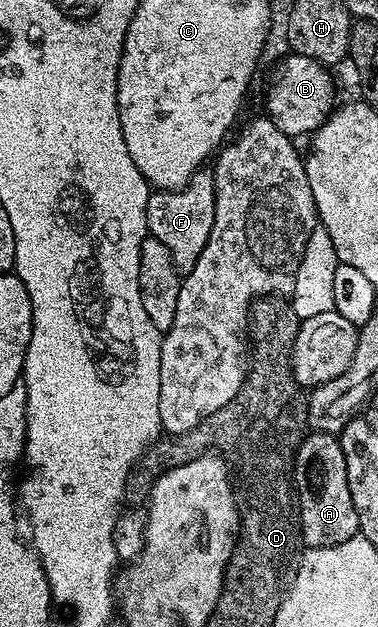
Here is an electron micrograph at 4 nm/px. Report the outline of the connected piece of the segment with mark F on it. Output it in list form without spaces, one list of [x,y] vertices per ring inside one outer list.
[[[199,170],[183,188],[170,191],[151,191],[146,203],[146,227],[149,235],[155,236],[168,248],[168,254],[174,252],[199,252],[212,234],[214,215],[216,214],[216,190],[214,173],[210,170]]]

